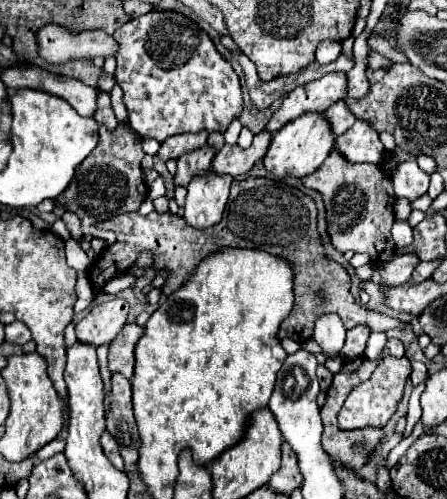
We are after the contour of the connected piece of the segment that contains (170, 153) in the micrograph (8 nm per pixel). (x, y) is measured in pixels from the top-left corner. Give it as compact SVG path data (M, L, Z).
M180 133L180 135L172 135L172 137L168 137L168 141L162 141L158 157L162 161L178 159L186 151L202 147L206 143L206 139L208 139L208 133Z

